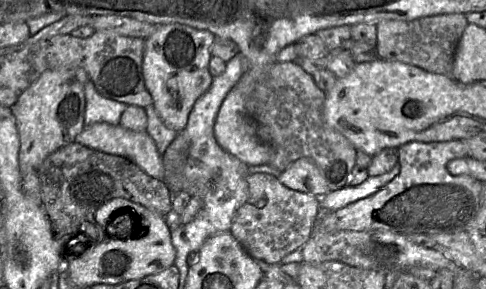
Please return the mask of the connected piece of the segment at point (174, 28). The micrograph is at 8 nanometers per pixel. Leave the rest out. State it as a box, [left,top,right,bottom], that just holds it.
[142,24,215,133]

